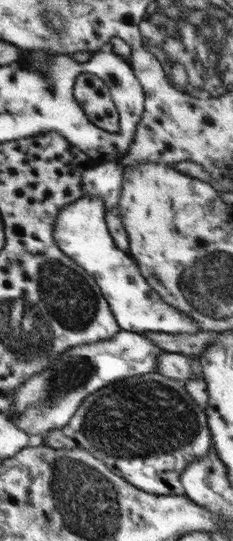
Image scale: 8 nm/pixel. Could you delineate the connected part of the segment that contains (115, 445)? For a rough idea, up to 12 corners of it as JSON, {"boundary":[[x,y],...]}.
{"boundary":[[156,372],[89,394],[43,444],[78,446],[150,494],[213,444],[185,383]]}

